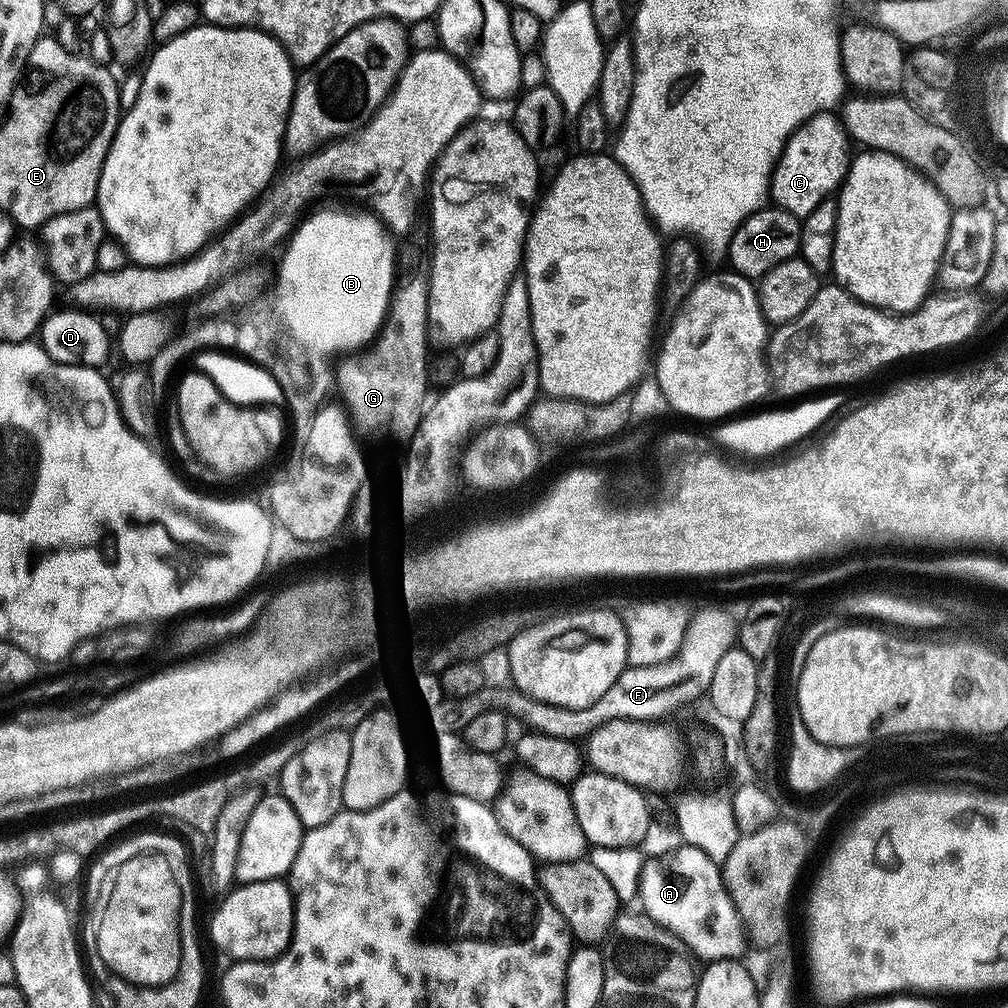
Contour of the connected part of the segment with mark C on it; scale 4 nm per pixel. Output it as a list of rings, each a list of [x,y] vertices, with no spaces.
[[[821,110],[794,129],[779,154],[770,177],[770,200],[777,208],[805,217],[843,185],[850,167],[849,137],[831,111]]]

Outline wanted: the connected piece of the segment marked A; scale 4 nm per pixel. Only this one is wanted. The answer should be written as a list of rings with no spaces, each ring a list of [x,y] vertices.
[[[679,846],[661,860],[650,859],[643,865],[638,900],[652,920],[667,928],[681,945],[697,952],[704,962],[740,958],[746,944],[746,929],[740,921],[728,887],[724,885],[722,868],[702,850]]]

